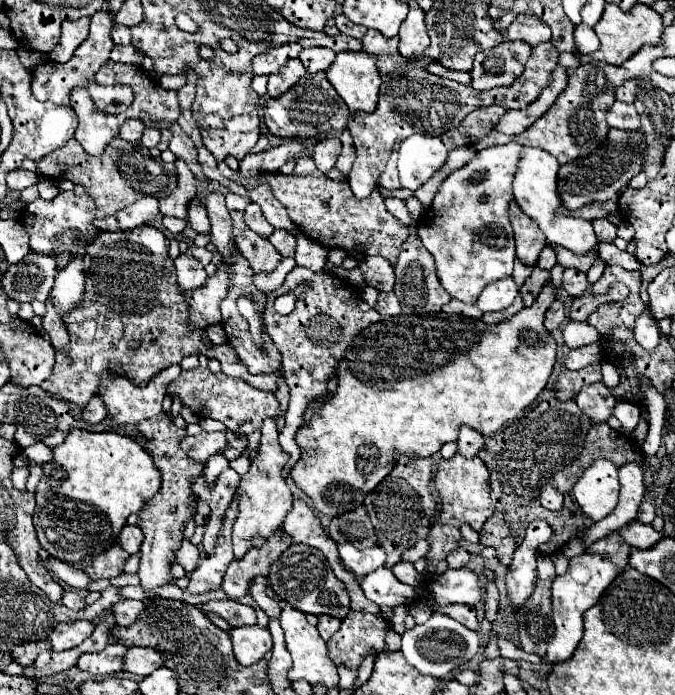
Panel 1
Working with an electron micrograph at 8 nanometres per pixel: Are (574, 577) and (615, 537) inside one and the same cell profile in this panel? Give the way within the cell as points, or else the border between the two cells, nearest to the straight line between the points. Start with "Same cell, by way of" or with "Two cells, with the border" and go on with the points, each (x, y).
Two cells, with the border (588, 550), (590, 553), (599, 553), (605, 555), (606, 557), (609, 557), (620, 569), (622, 569)

